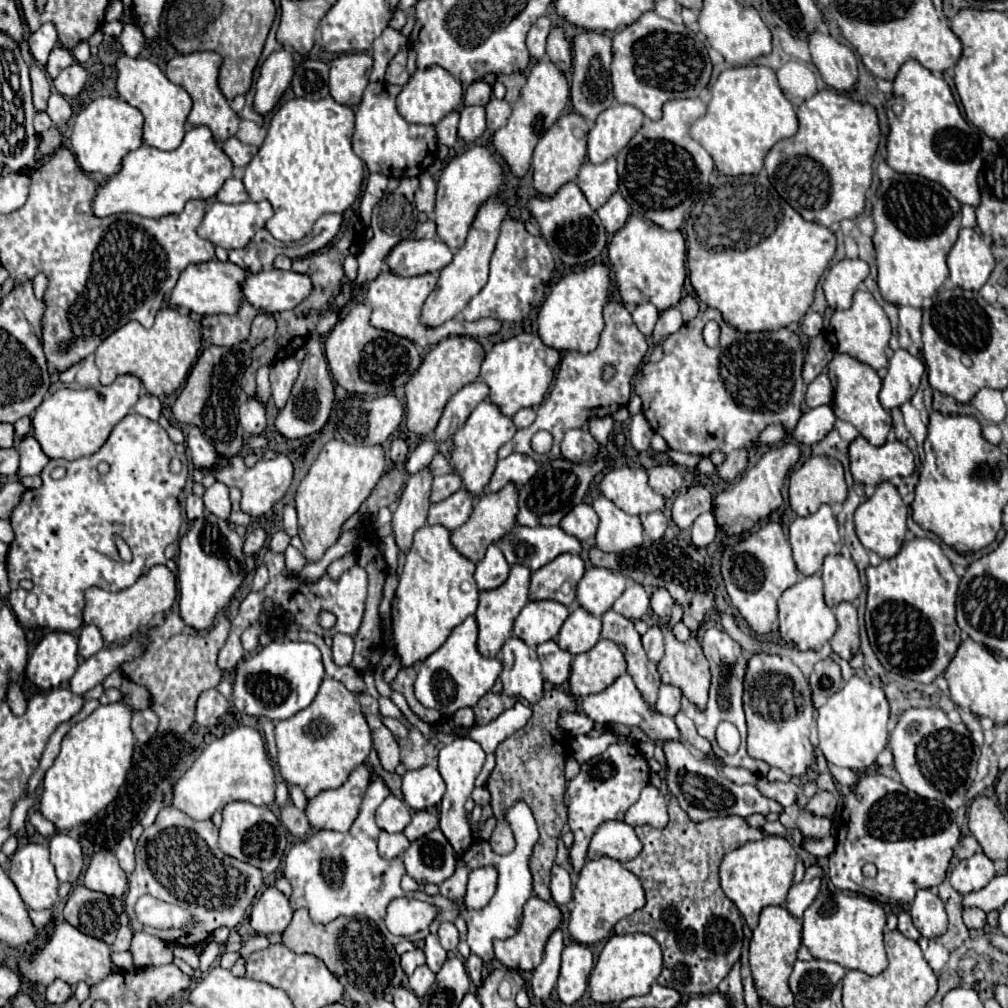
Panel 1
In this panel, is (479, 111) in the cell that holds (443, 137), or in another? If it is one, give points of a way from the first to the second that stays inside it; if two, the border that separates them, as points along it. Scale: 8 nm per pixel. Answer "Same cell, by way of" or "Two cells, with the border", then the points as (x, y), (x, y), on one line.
Two cells, with the border (459, 109), (460, 121), (458, 124), (457, 133), (459, 140)

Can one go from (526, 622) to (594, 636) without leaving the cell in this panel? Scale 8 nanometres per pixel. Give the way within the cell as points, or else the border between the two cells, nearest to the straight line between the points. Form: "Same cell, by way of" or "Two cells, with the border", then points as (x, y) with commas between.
Two cells, with the border (556, 640), (558, 634), (560, 633), (560, 628), (562, 627), (562, 624), (564, 624), (566, 618), (568, 618), (568, 616), (571, 614), (570, 608)

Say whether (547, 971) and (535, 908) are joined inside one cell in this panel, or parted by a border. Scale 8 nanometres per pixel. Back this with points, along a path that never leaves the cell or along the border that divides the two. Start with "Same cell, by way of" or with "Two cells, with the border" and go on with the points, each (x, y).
Two cells, with the border (531, 972), (542, 963), (544, 948), (550, 934), (560, 927)

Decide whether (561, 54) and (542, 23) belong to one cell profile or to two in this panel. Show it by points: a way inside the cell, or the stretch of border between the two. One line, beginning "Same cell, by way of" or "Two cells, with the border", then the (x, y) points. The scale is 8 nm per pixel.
Two cells, with the border (546, 58), (546, 46), (548, 43), (548, 36), (550, 35), (550, 32), (553, 30), (553, 27), (555, 25)

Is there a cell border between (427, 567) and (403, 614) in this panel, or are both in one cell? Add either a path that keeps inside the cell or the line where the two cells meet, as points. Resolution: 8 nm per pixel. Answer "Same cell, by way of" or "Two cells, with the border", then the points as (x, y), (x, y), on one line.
Same cell, by way of (409, 617)

